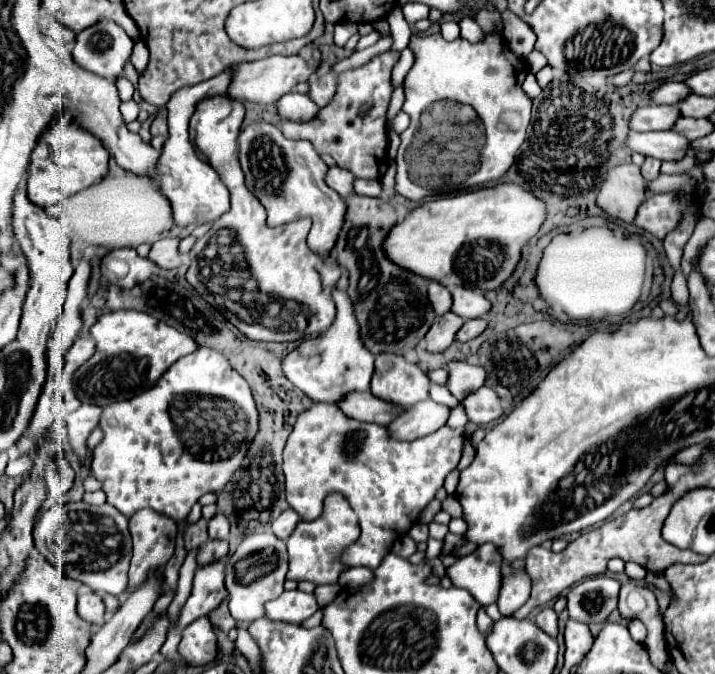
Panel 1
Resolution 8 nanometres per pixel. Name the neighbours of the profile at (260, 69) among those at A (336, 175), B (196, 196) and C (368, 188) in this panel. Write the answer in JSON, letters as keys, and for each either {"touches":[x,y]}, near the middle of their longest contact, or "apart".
{"A":"apart","B":{"touches":[231,80]},"C":"apart"}

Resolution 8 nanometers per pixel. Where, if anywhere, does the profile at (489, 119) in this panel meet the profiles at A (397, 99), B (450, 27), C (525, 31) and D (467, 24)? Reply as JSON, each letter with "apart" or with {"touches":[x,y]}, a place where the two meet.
{"A":{"touches":[404,96]},"B":{"touches":[448,40]},"C":{"touches":[511,47]},"D":{"touches":[472,41]}}

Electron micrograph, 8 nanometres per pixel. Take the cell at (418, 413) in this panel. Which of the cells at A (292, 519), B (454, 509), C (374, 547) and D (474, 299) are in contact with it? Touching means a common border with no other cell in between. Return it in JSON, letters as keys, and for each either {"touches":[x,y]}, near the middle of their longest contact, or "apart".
{"A":"apart","B":"apart","C":{"touches":[409,440]},"D":"apart"}

